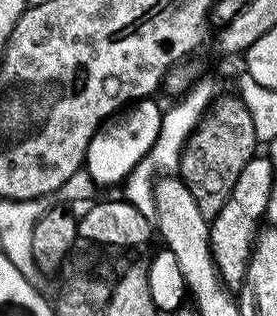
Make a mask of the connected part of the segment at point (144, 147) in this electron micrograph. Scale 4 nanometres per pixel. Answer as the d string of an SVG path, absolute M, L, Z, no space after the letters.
M156 98L138 99L122 107L115 115L109 116L100 129L91 137L85 154L84 170L89 172L94 184L101 185L105 175L113 175L117 183L124 184L137 168L144 164L149 150L155 145L161 129L163 107L157 104Z

